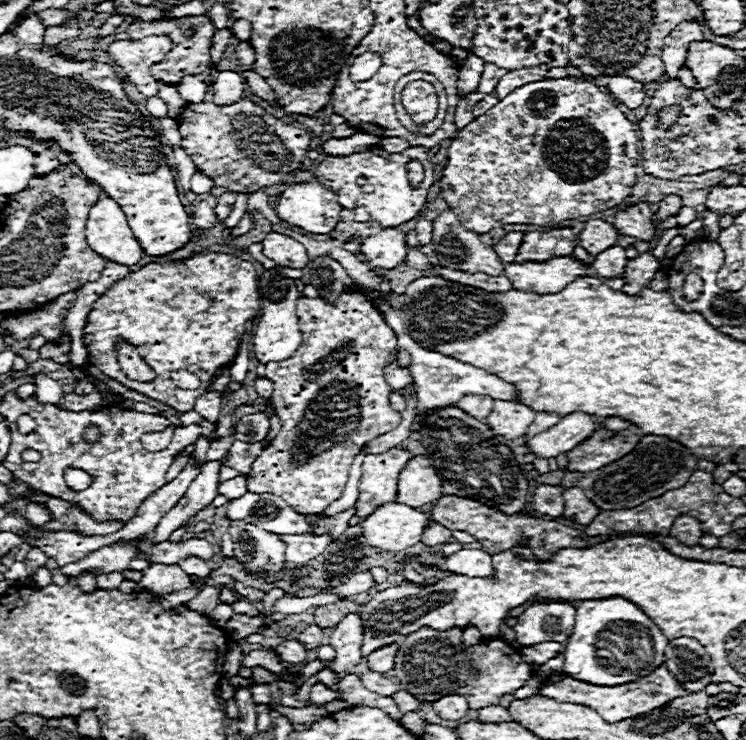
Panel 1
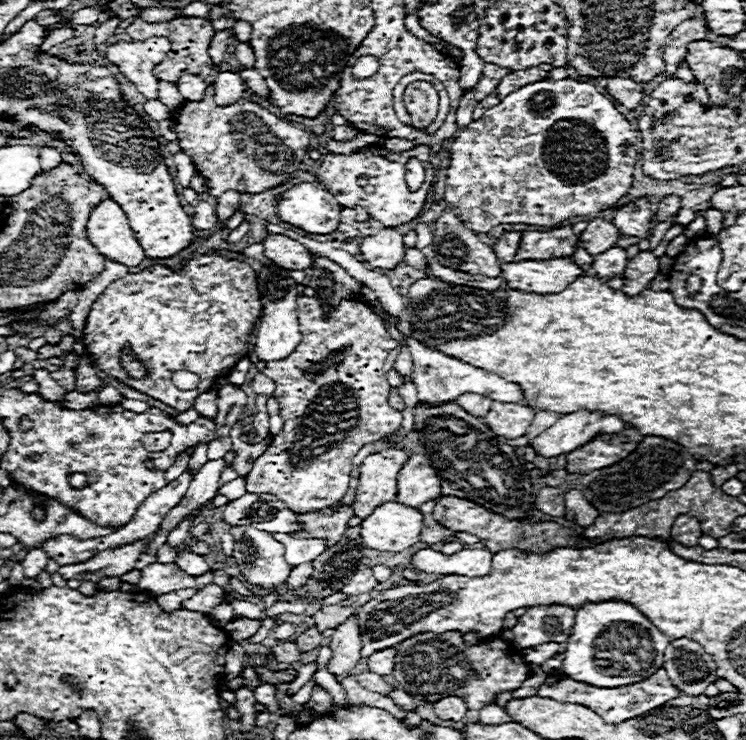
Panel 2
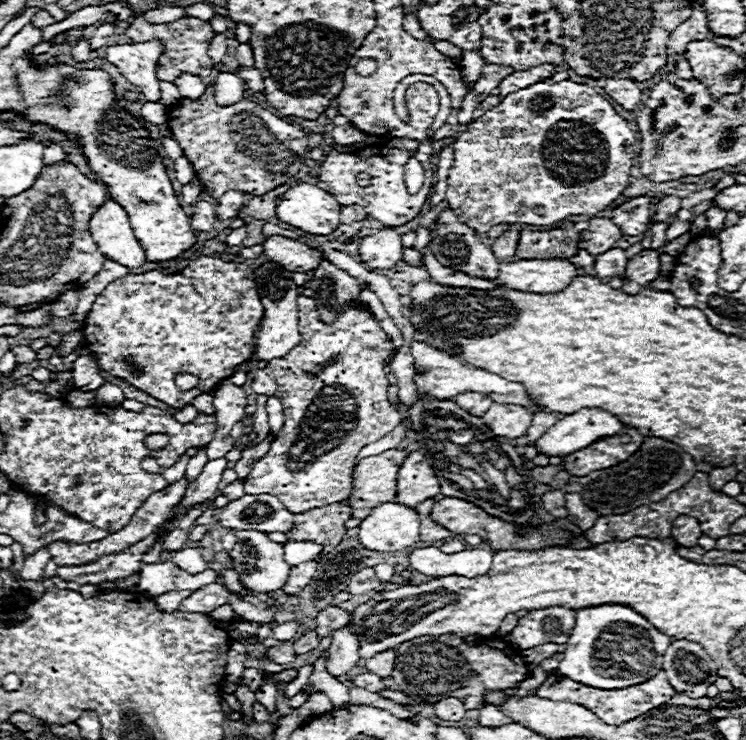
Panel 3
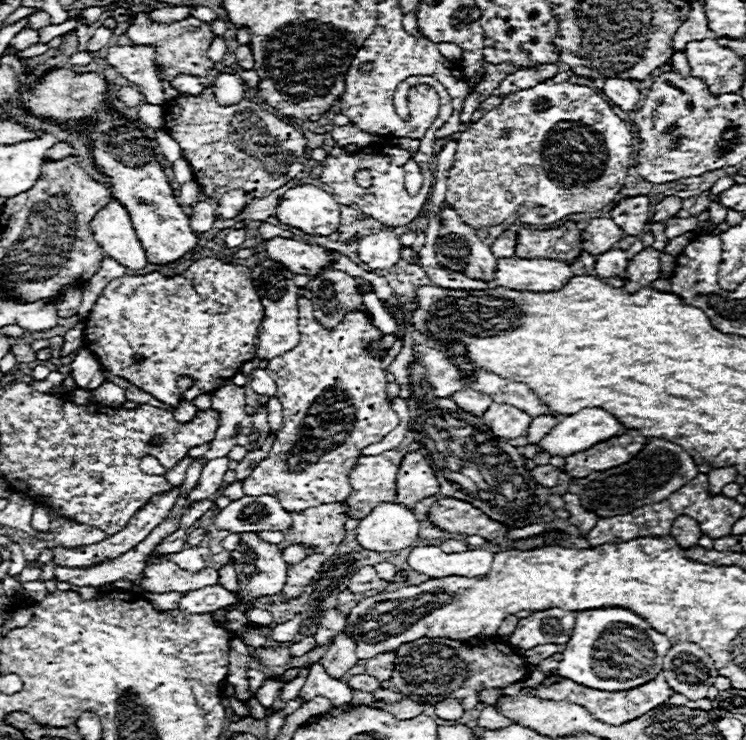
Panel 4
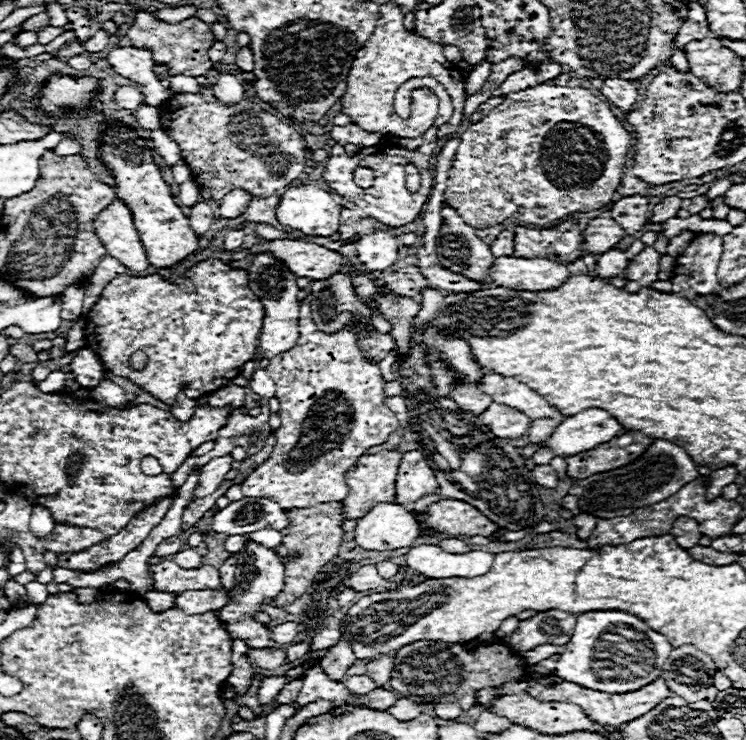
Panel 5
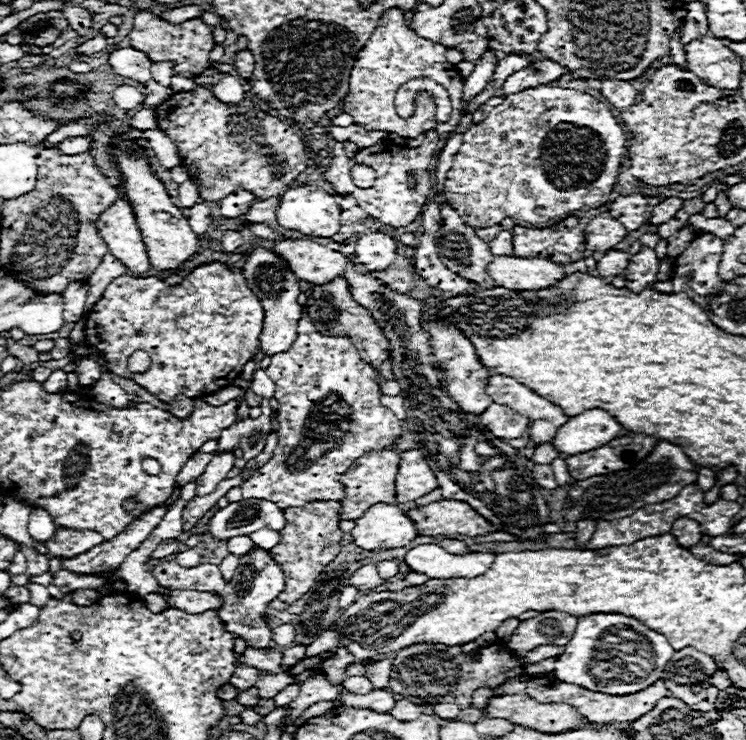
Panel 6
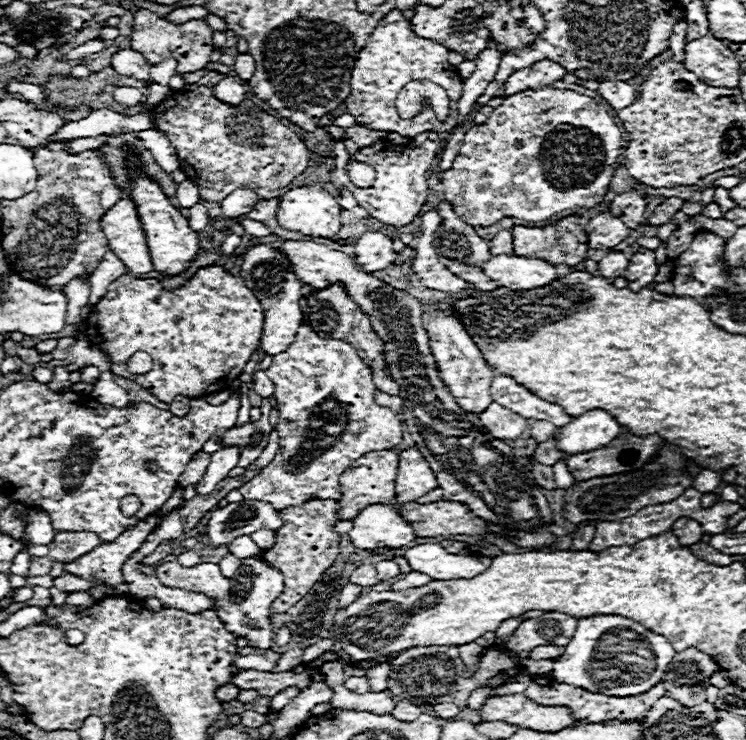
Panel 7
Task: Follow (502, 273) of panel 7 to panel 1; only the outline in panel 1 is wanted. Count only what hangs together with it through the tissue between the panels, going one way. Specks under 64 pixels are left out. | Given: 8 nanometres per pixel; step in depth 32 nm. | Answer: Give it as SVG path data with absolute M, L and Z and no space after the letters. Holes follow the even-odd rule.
M560 256L544 262L512 262L504 264L504 276L512 282L512 288L524 292L560 292L576 276L584 276L588 268L572 256Z

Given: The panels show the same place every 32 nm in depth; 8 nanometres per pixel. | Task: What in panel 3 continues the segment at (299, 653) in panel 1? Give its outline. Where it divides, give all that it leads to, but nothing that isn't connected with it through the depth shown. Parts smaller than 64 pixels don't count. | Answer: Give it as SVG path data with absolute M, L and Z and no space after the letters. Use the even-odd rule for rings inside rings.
M282 642L280 646L272 646L266 650L266 656L264 656L268 662L274 662L274 664L288 664L296 658L294 650L292 650L292 642Z

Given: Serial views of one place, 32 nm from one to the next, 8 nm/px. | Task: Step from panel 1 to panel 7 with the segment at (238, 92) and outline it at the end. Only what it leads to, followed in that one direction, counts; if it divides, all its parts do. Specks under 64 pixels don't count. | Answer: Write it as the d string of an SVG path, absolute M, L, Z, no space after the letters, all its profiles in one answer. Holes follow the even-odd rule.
M226 74L216 86L212 86L216 98L224 100L226 104L240 104L246 98L246 86L238 76Z

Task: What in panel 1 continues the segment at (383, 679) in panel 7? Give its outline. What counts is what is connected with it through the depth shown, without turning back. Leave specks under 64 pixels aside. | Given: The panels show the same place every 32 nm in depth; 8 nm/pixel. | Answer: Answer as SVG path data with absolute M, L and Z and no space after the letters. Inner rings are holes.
M390 644L390 646L384 646L384 648L376 650L376 652L372 652L372 654L366 658L370 670L380 672L380 674L392 670L392 668L394 668L394 656L396 656L396 650L398 650L398 644Z

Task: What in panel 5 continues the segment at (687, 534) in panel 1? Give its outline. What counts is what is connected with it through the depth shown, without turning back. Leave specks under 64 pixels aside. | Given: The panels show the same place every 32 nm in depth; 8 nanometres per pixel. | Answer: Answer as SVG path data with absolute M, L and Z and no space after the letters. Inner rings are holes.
M680 516L672 530L670 530L672 536L676 536L676 542L682 546L682 548L692 548L698 544L698 540L702 538L702 532L700 532L700 526L696 520L692 518L686 518L686 516Z

